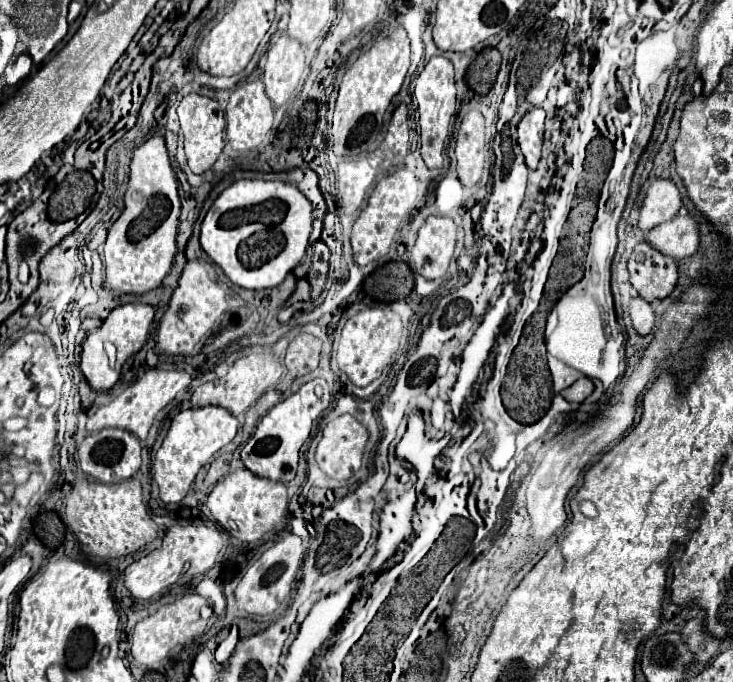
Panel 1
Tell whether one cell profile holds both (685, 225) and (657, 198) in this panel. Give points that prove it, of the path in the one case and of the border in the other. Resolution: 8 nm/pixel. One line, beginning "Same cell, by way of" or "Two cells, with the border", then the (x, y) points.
Two cells, with the border (644, 233), (646, 231), (652, 230), (655, 226), (658, 226), (663, 222), (667, 222), (667, 220), (671, 220), (671, 218), (676, 218), (678, 215)

